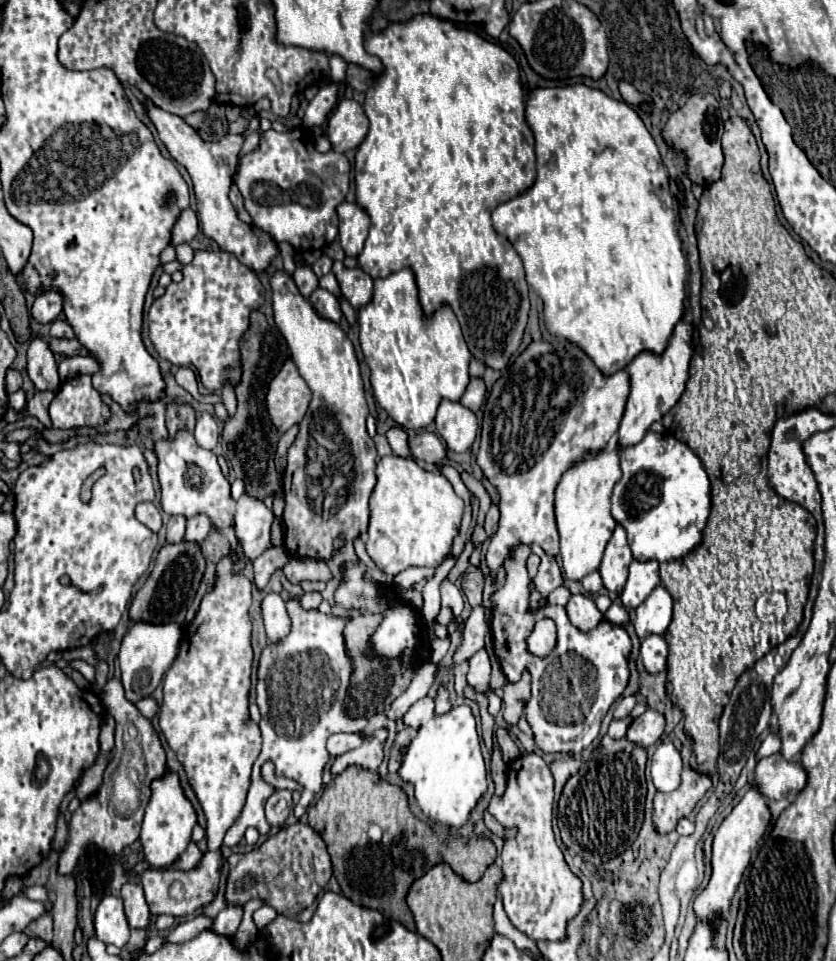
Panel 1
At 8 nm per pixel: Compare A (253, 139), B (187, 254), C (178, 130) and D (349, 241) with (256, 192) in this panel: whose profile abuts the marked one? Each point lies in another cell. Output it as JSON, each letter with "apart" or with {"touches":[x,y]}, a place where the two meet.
{"A":{"touches":[254,149]},"B":"apart","C":{"touches":[265,232]},"D":{"touches":[337,218]}}

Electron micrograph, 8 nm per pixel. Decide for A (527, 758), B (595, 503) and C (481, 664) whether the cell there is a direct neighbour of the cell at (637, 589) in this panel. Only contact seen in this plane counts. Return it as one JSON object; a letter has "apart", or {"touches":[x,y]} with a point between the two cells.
{"A":"apart","B":"apart","C":"apart"}

